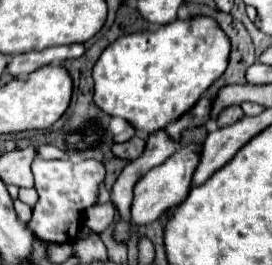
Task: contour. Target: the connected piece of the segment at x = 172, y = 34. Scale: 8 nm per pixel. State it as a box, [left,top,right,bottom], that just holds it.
[94,16,228,134]

